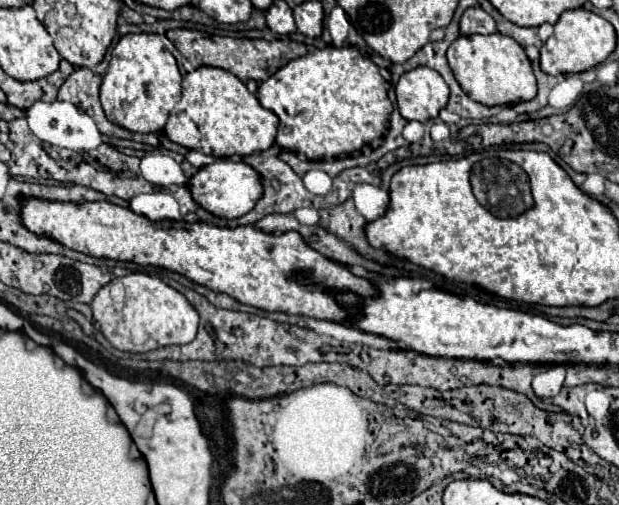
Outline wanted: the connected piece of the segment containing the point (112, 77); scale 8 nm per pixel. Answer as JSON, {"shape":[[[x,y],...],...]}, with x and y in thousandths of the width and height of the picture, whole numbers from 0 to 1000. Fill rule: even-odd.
{"shape":[[[208,65],[183,93],[173,145],[163,164],[163,208],[173,236],[221,263],[260,259],[273,224],[292,196],[292,145],[267,69]]]}

